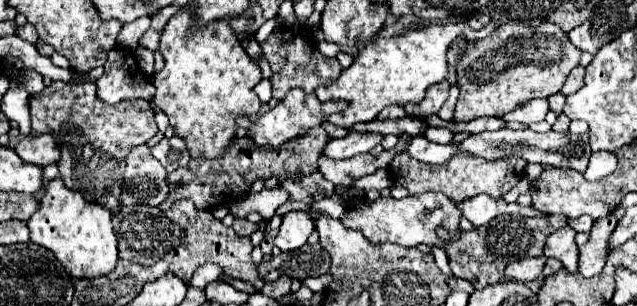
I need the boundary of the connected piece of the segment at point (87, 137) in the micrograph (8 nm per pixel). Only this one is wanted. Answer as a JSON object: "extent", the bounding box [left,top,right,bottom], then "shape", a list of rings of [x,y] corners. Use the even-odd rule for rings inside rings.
{"extent":[30,81,158,213],"shape":[[[52,81],[52,85],[44,87],[42,93],[30,97],[30,119],[32,135],[54,135],[62,153],[56,165],[66,187],[80,191],[88,201],[96,201],[108,207],[112,213],[116,213],[120,207],[126,155],[134,147],[146,143],[158,131],[148,101],[136,99],[132,103],[108,105],[96,99],[96,85],[90,81]]]}

